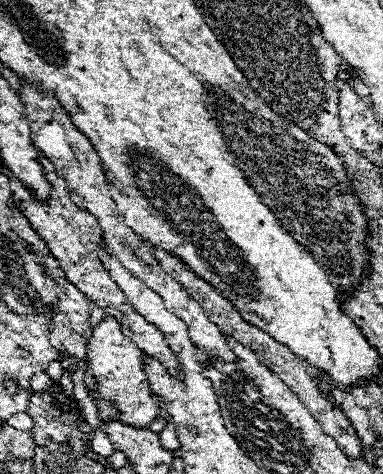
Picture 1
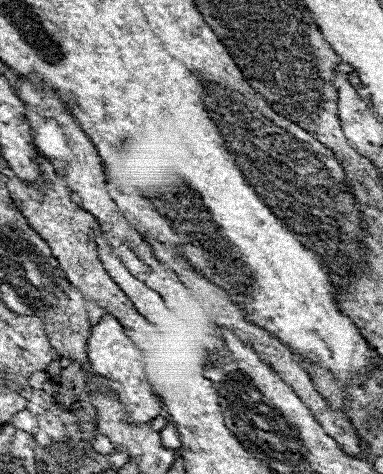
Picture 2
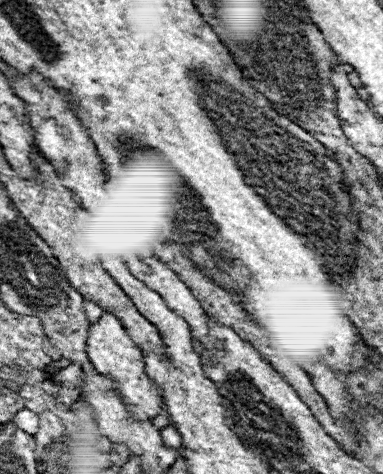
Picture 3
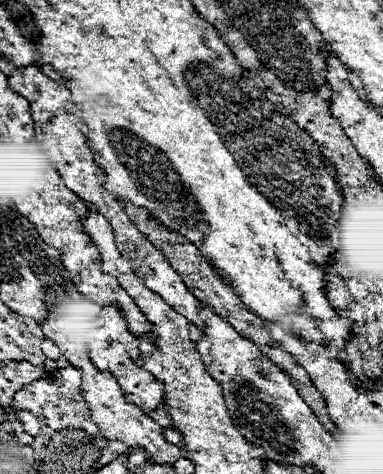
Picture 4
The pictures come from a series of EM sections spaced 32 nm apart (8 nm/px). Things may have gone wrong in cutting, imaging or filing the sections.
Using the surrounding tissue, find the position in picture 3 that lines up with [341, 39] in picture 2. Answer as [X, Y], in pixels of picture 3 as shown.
[341, 39]

